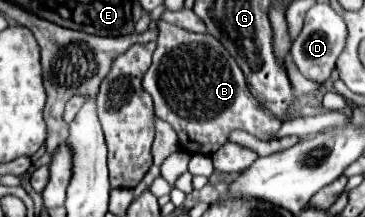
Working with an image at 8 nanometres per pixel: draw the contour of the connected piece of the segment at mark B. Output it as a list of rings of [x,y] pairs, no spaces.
[[[158,22],[158,46],[154,52],[154,60],[150,70],[144,74],[142,86],[152,96],[154,102],[154,114],[162,120],[166,120],[178,134],[178,144],[188,154],[214,154],[222,144],[228,142],[228,136],[232,130],[244,130],[260,140],[272,140],[274,134],[280,130],[282,120],[272,116],[268,108],[262,106],[260,100],[256,100],[248,84],[244,80],[242,70],[238,68],[236,60],[222,48],[222,44],[210,36],[210,34],[194,34],[184,28],[178,28],[174,24]]]

